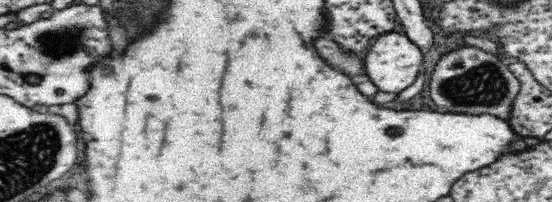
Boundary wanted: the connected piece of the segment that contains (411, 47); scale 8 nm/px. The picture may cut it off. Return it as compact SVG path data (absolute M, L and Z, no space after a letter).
M391 31L374 39L372 45L363 54L363 61L366 75L378 87L378 91L399 94L416 81L416 76L423 69L424 55L406 34Z

